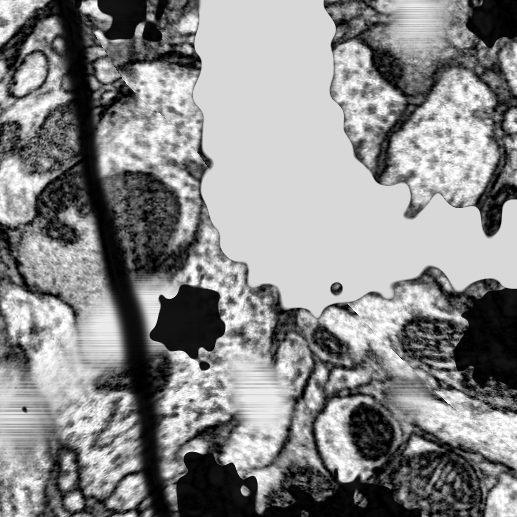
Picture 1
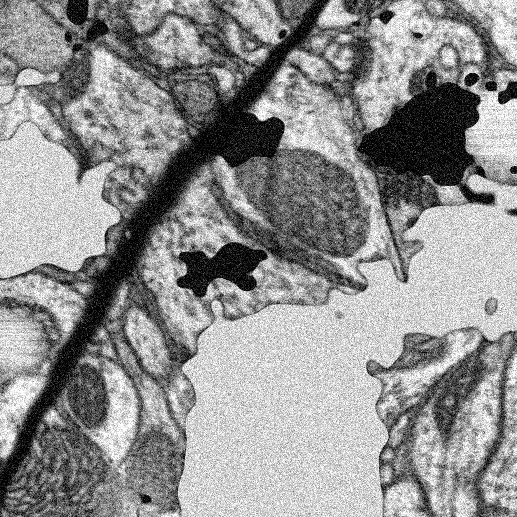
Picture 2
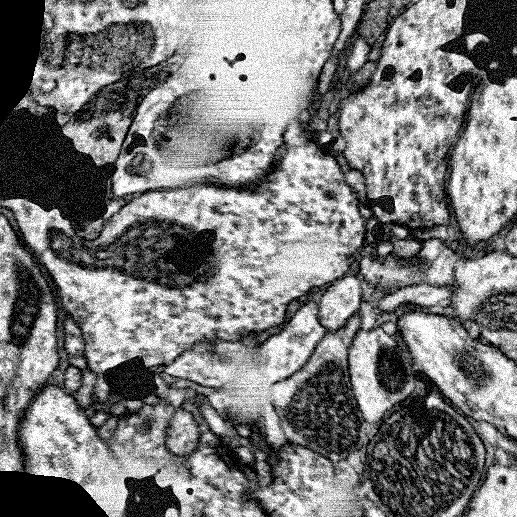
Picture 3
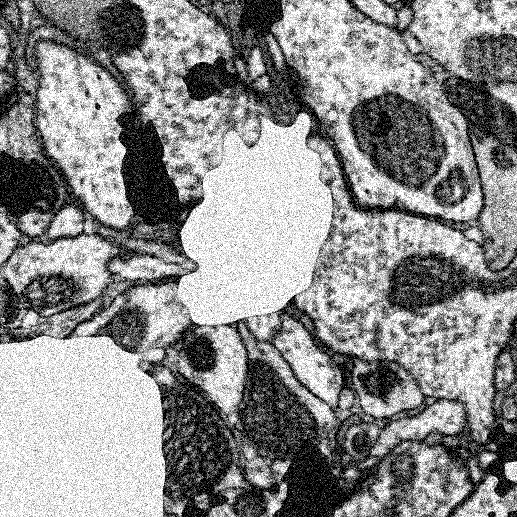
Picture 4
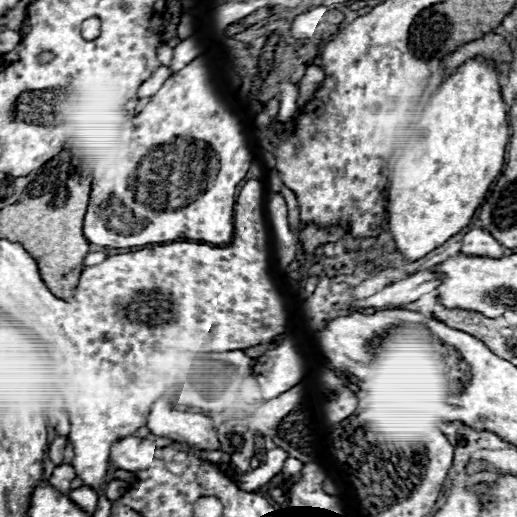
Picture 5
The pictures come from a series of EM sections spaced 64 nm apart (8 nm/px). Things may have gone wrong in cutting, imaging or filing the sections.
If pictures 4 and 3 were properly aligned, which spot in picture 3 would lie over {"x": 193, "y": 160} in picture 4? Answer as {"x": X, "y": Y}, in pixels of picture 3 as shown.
{"x": 413, "y": 170}

